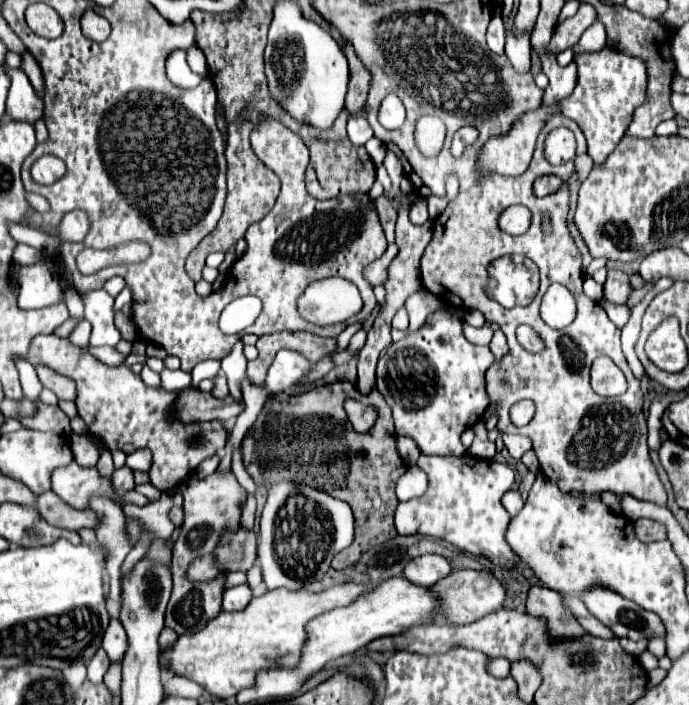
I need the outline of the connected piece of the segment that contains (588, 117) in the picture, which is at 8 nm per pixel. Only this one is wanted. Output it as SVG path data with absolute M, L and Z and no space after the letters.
M604 47L596 53L580 53L578 57L574 57L574 63L578 65L578 83L572 95L556 103L556 109L560 115L578 123L588 143L588 155L596 165L604 165L608 155L618 147L620 139L624 137L634 109L644 103L646 65L644 61L628 57L610 47Z

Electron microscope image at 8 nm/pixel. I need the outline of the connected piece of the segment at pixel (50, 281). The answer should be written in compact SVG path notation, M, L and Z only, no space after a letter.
M40 261L36 265L22 265L16 279L20 287L20 309L50 307L62 299L60 283L46 261Z

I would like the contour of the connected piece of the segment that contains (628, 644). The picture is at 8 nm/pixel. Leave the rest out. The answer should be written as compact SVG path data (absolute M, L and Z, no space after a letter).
M620 639L620 645L622 645L622 649L624 649L628 655L638 657L638 655L642 655L642 653L646 651L648 641L628 641L628 639Z

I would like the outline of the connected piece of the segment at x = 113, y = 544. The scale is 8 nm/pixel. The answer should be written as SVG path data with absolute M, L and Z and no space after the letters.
M92 497L88 509L92 509L98 515L98 525L94 527L96 539L100 545L106 545L106 549L110 551L106 569L110 577L116 577L120 575L120 565L130 551L122 507L110 501L108 497Z

